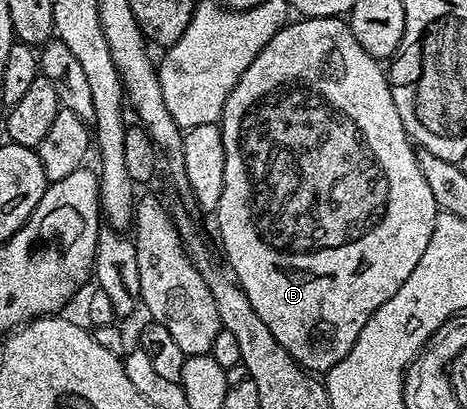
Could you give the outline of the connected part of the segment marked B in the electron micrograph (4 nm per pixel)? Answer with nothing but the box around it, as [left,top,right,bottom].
[213,17,441,375]

